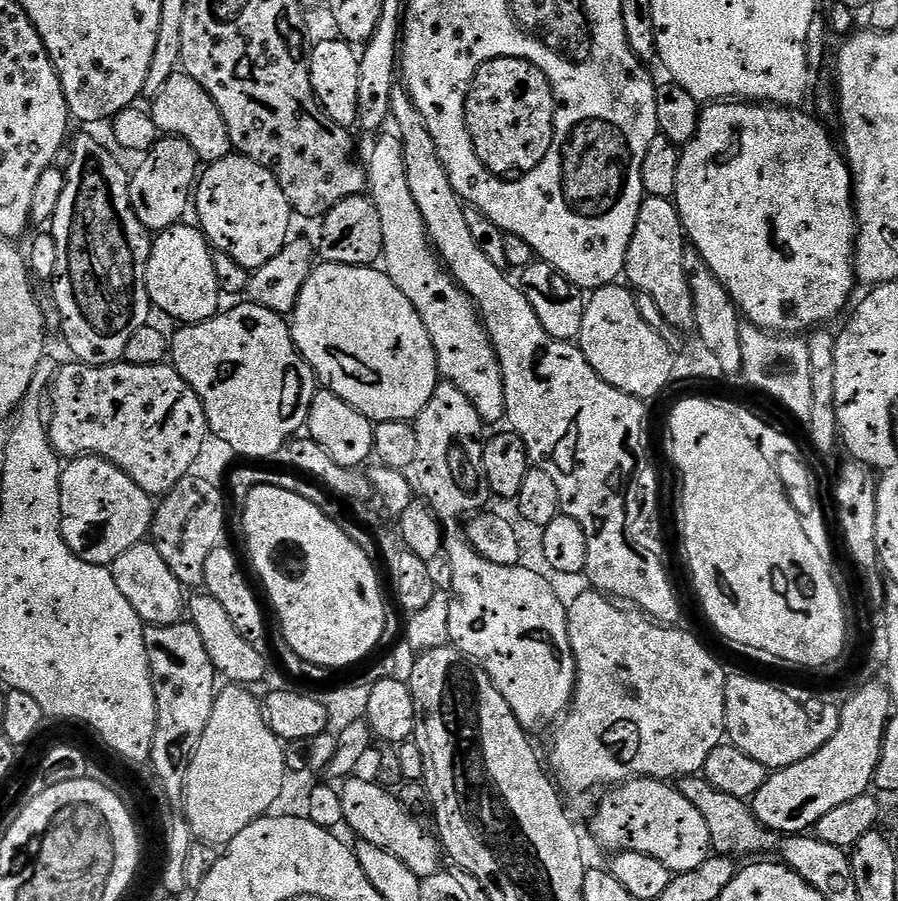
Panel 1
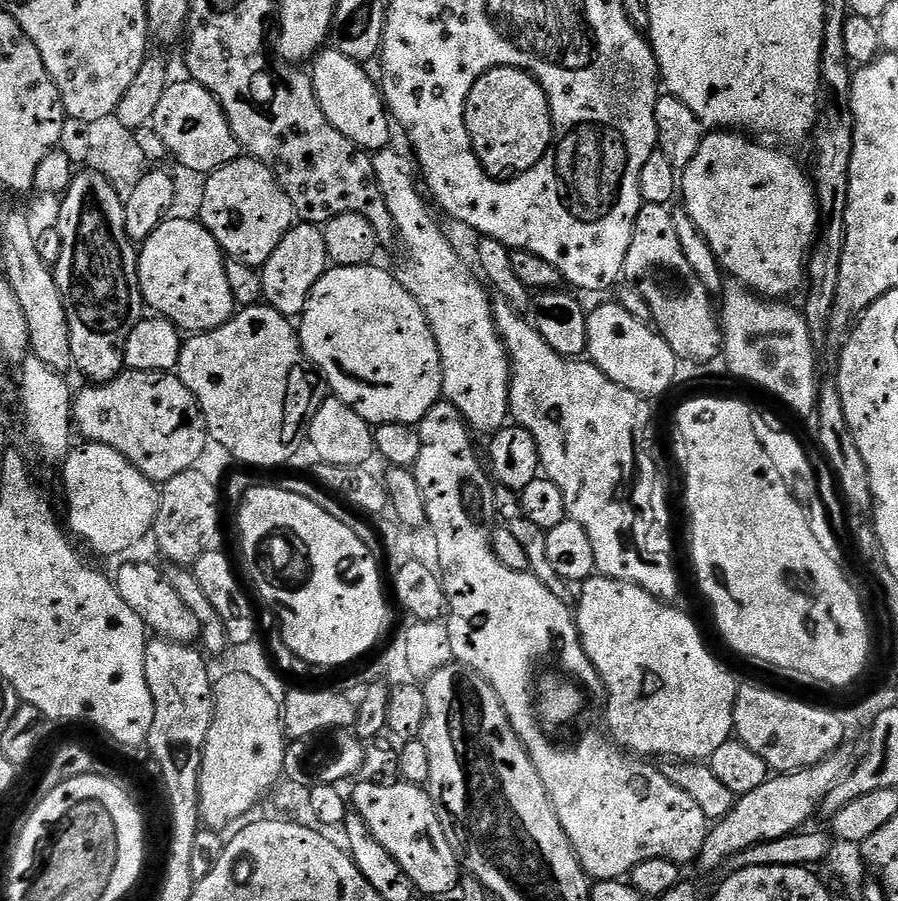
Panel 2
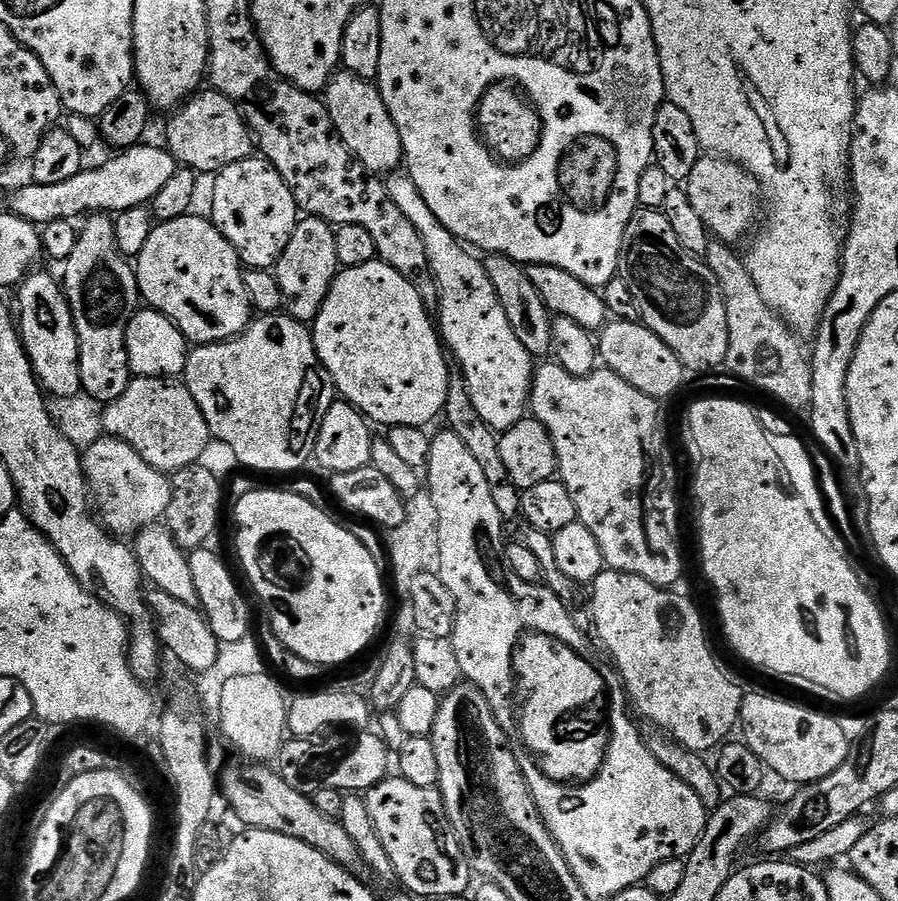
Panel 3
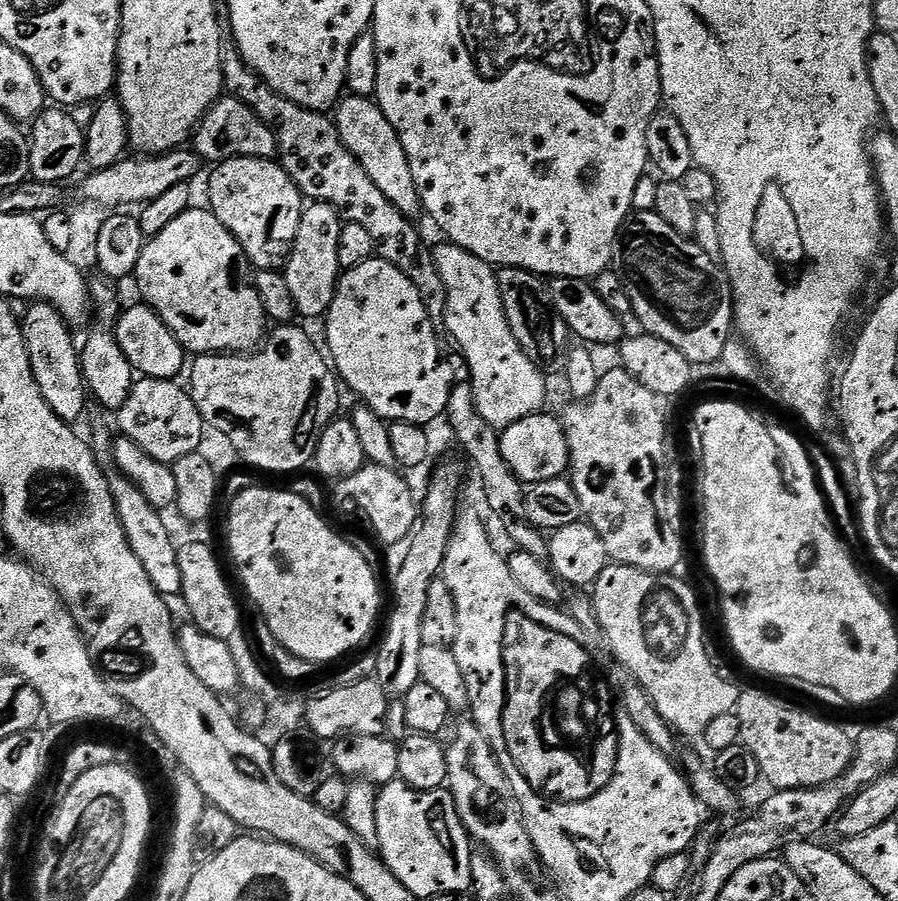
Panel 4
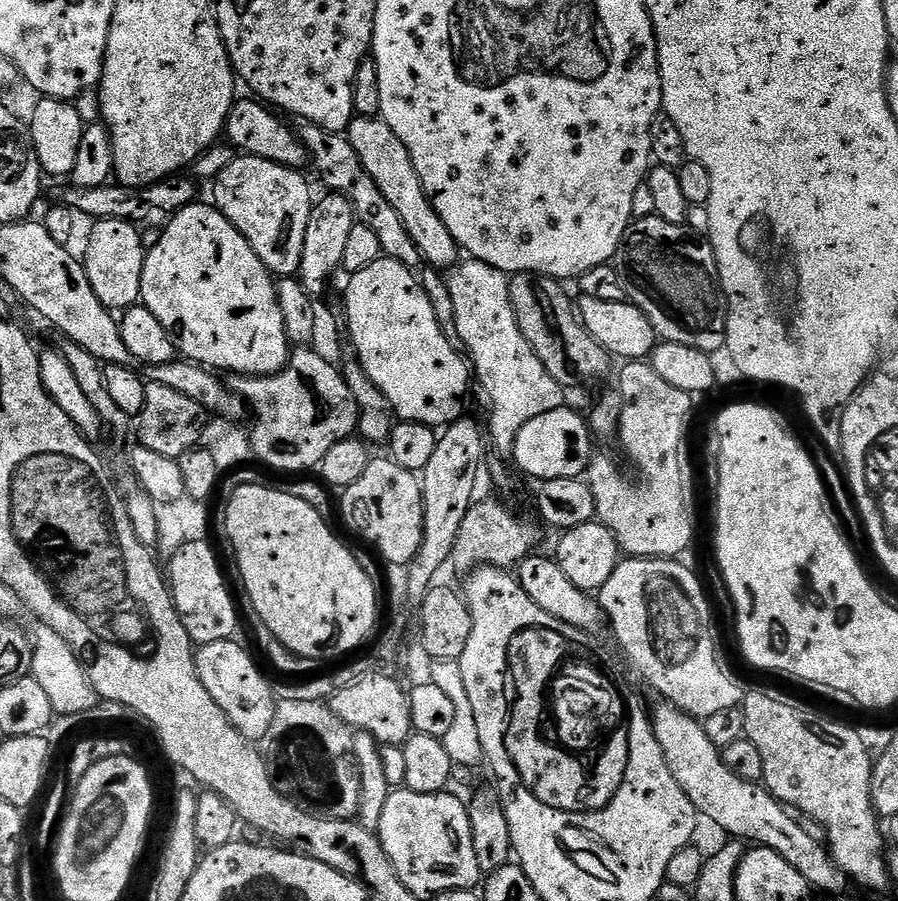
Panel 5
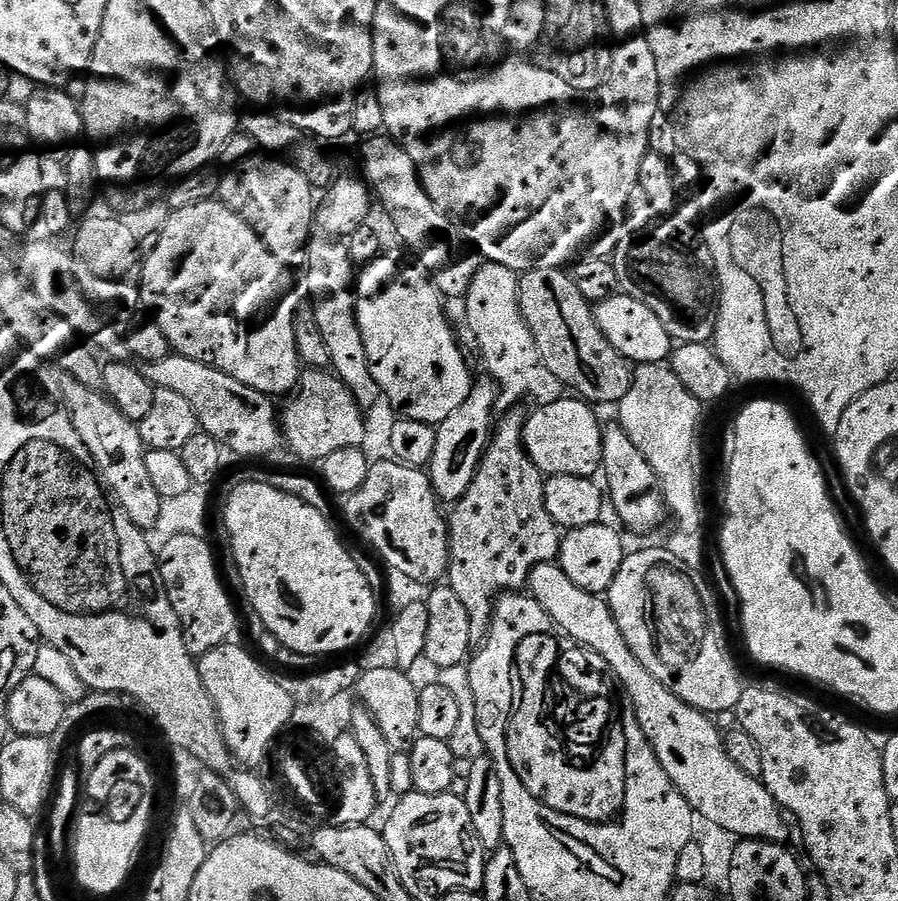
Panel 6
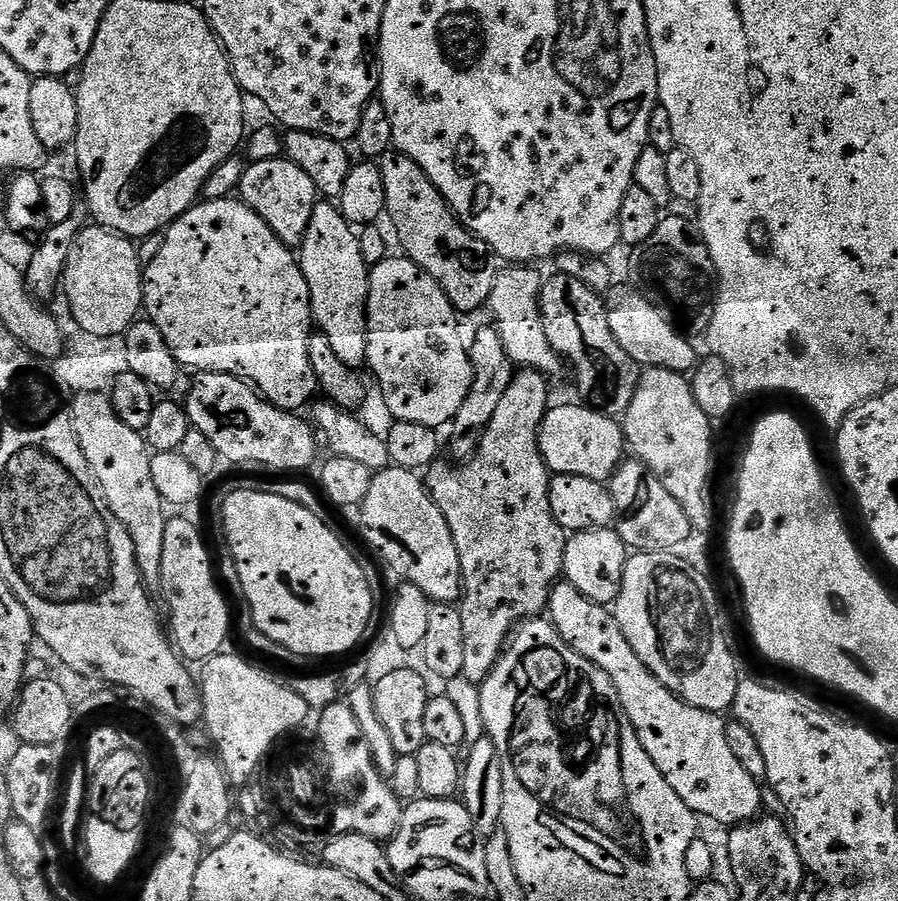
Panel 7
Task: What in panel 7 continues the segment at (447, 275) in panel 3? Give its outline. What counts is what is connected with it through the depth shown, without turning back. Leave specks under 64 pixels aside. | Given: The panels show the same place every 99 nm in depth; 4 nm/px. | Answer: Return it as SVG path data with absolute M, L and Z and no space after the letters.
M504 266L501 272L497 271L486 308L487 311L492 311L491 323L498 330L502 338L502 346L513 365L524 370L540 372L553 389L564 388L570 384L569 377L566 375L566 364L550 346L550 338L546 338L546 326L542 322L540 313L542 276L532 268L535 267Z

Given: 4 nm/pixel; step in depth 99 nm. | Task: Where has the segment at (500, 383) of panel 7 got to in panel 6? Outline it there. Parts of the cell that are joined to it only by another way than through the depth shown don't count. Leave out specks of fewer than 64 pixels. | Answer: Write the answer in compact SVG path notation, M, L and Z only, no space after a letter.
M491 378L483 379L477 379L473 383L466 402L462 402L456 413L436 428L434 458L426 471L436 492L436 499L448 506L455 505L456 501L464 497L470 482L474 482L474 474L478 470L484 449L490 443L494 426L492 411L498 408L498 389Z

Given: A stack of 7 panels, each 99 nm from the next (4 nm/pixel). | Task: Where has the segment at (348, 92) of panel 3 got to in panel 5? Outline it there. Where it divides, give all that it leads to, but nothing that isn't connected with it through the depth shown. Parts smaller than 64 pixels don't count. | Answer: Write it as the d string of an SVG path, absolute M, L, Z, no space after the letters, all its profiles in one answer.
M356 116L348 124L346 135L350 146L354 146L354 154L358 154L362 166L366 166L366 174L374 178L378 190L382 190L390 206L398 210L398 218L402 218L402 226L406 226L410 238L414 238L414 246L418 246L425 265L437 270L451 269L461 259L461 249L450 230L446 230L446 222L438 218L434 206L428 201L422 182L414 170L414 162L410 162L410 154L406 146L402 146L398 134L394 134L394 130L390 130L384 120L371 116Z

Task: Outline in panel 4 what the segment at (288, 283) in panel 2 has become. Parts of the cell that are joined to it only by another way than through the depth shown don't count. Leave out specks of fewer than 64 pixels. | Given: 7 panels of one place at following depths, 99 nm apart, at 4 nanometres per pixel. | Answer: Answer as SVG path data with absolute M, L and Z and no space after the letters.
M309 203L298 222L298 234L284 273L294 295L297 313L303 318L325 317L333 304L342 269L338 262L338 234L342 227L339 214L329 204Z

